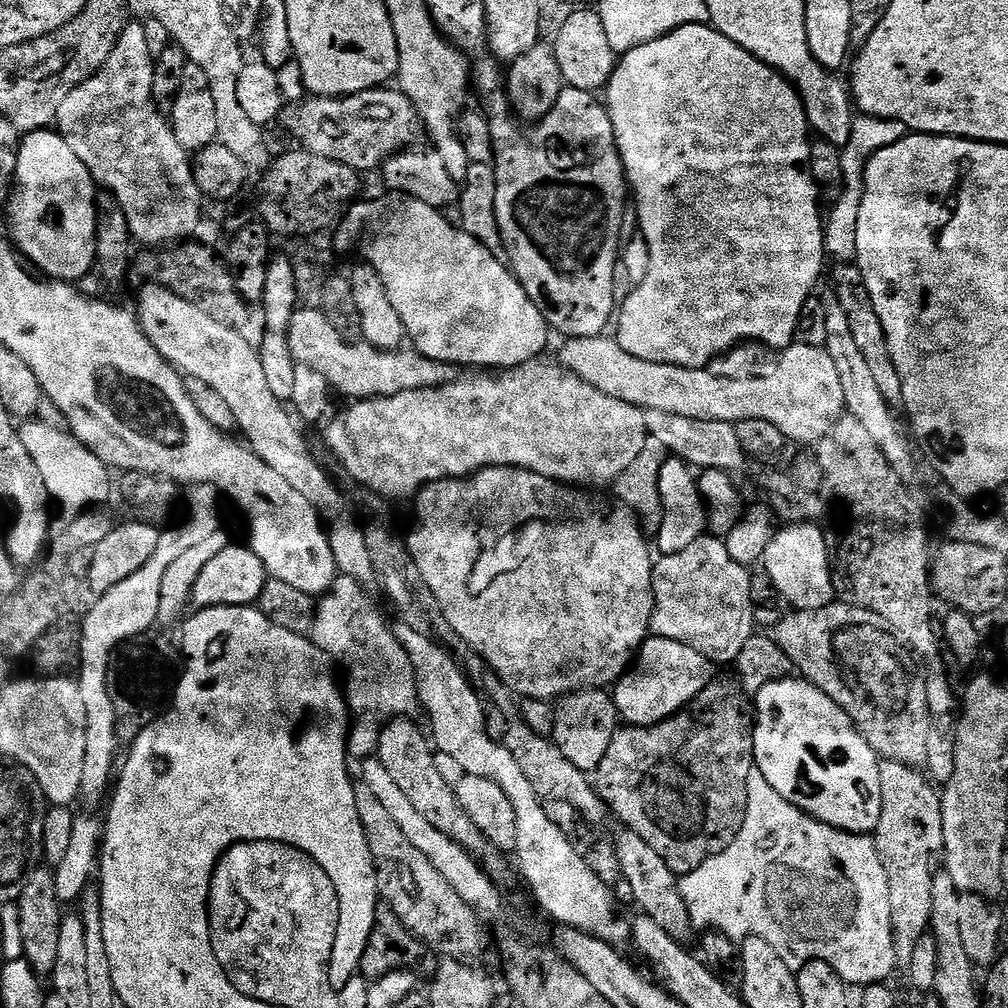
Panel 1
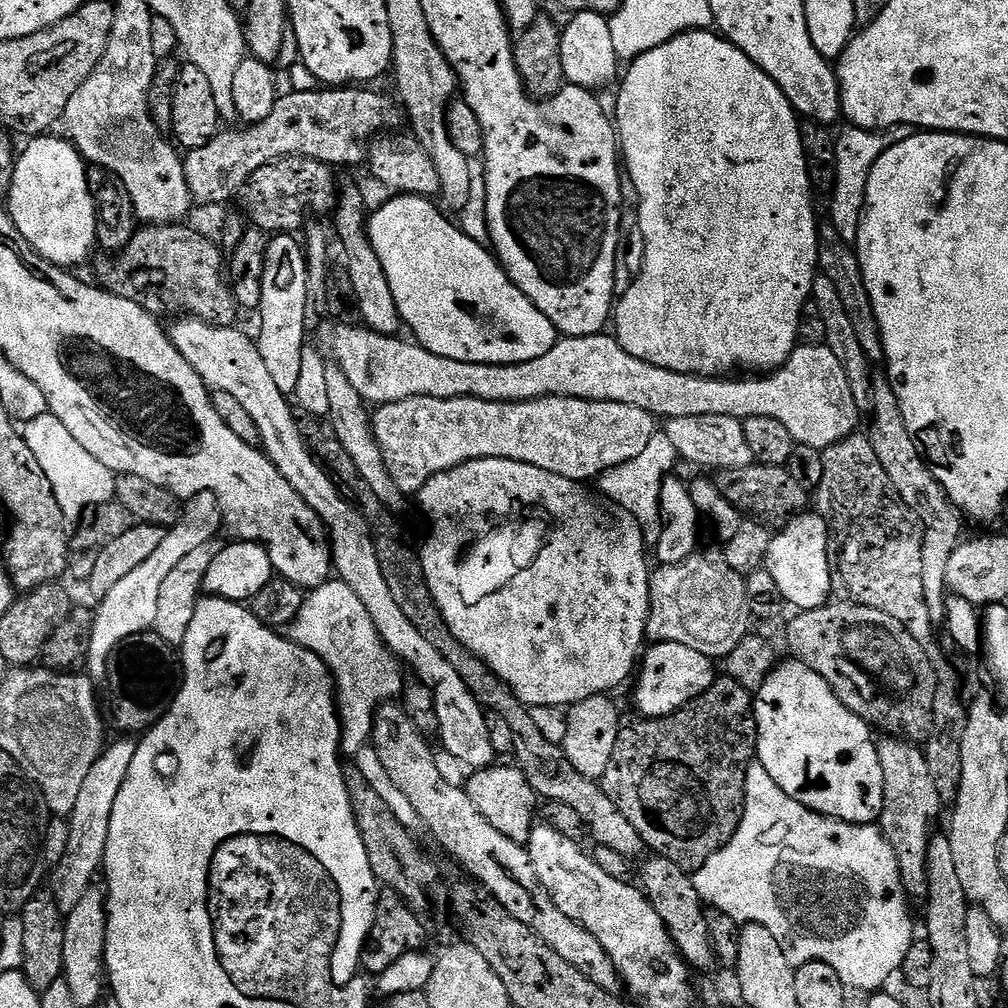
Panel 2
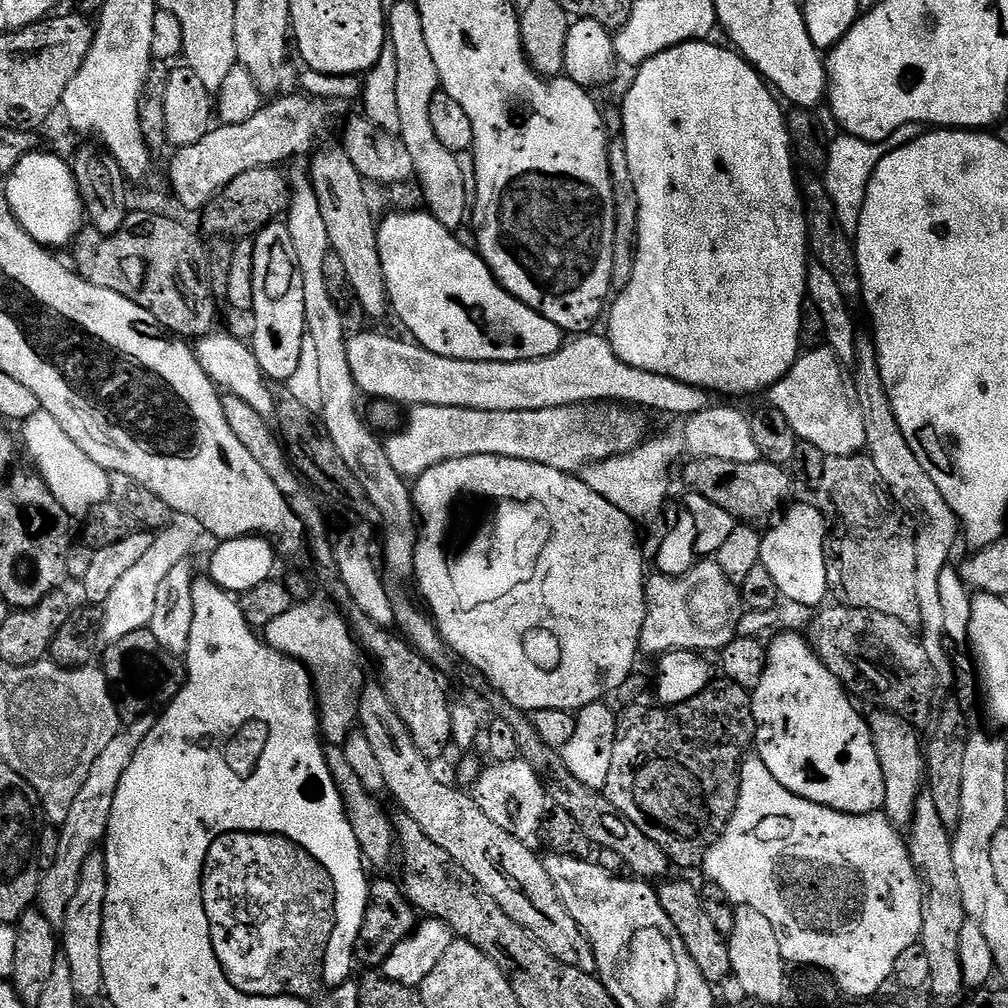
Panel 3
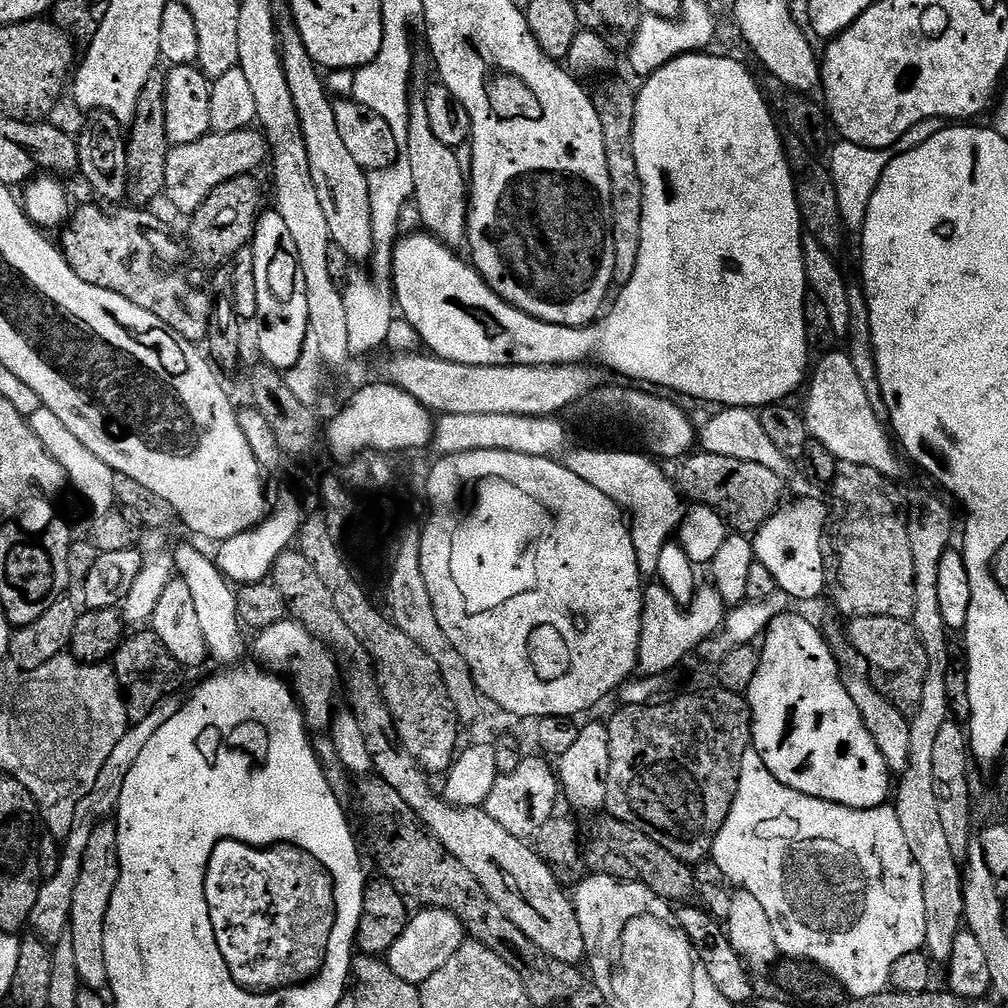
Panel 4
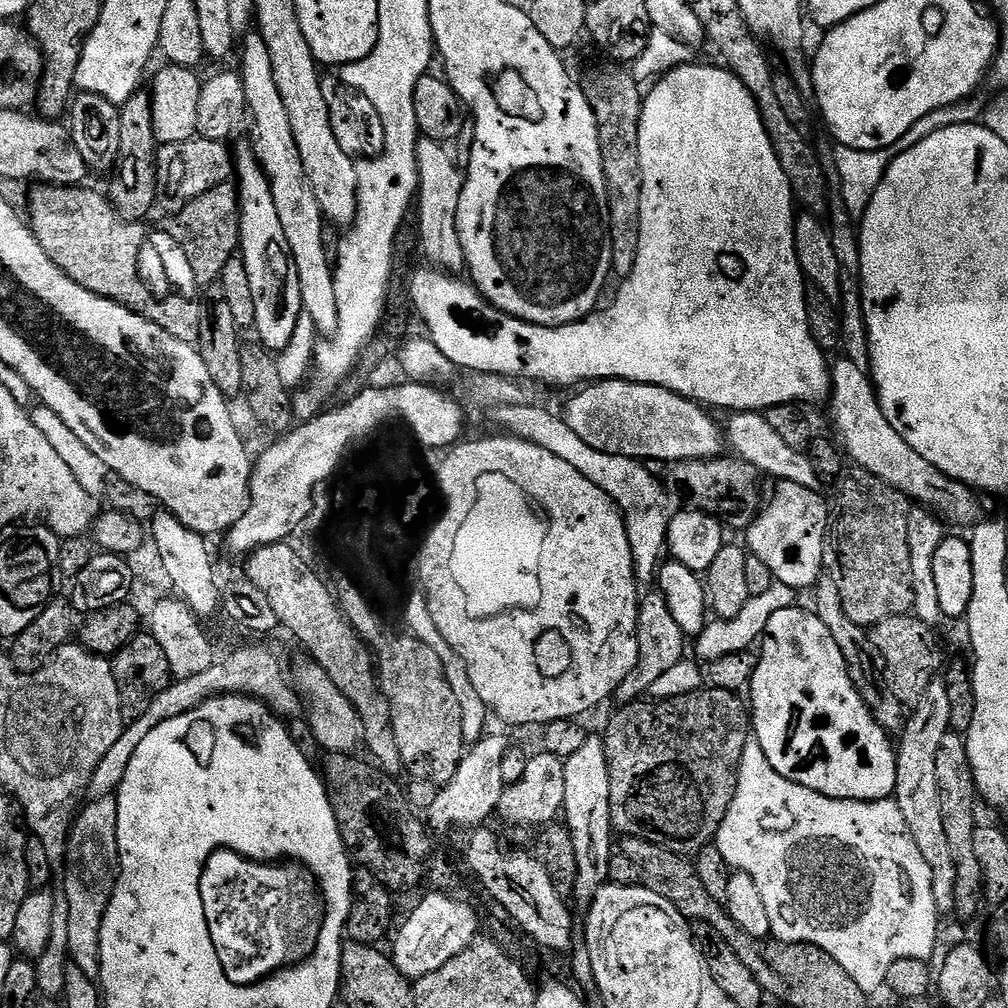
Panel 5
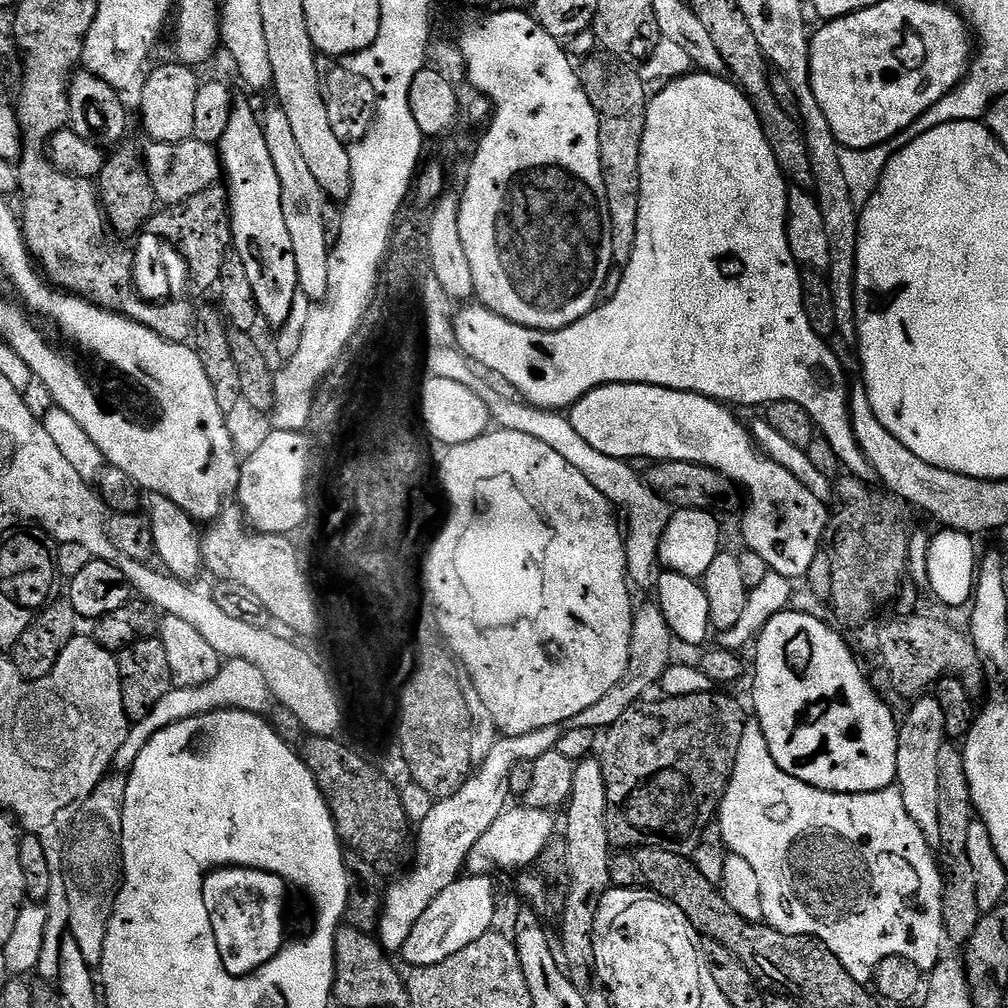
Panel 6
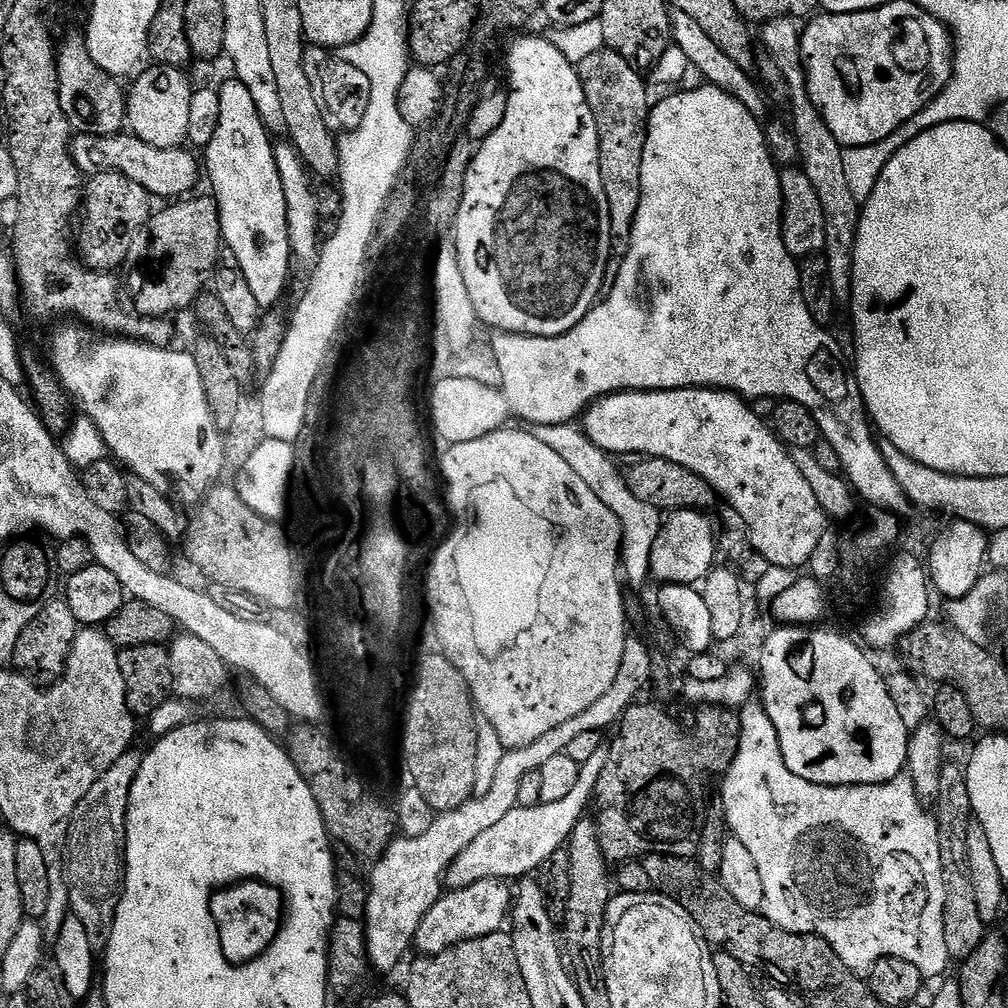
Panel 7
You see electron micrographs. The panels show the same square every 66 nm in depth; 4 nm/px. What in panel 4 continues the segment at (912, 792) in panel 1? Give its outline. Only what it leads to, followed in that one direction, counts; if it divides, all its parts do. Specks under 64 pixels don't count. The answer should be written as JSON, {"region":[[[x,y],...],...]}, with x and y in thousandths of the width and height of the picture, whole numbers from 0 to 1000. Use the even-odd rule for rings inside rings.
{"region":[[[844,641],[836,642],[830,642],[828,649],[830,657],[833,658],[833,672],[839,681],[839,688],[843,688],[847,700],[851,700],[851,708],[855,708],[855,716],[859,720],[859,724],[863,724],[863,732],[867,732],[882,767],[895,768],[900,764],[903,756],[902,711],[898,709],[893,699],[884,698],[867,681],[865,671],[861,668],[859,653],[855,653],[851,649],[851,645],[847,645]]]}

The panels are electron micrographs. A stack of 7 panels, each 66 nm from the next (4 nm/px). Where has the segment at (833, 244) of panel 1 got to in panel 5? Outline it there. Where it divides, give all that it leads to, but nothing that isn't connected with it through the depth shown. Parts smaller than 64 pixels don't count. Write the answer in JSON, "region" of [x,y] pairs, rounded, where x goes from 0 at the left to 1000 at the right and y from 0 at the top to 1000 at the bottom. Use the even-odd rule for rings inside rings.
{"region":[[[961,97],[955,103],[943,103],[919,113],[919,117],[907,121],[907,125],[903,125],[903,129],[899,129],[899,133],[895,133],[895,137],[891,137],[888,147],[847,149],[846,147],[830,146],[828,148],[829,175],[833,178],[831,194],[837,199],[837,207],[841,209],[842,214],[856,215],[858,208],[863,204],[863,196],[867,196],[867,188],[871,188],[871,181],[875,181],[875,173],[879,173],[879,169],[883,165],[883,161],[887,161],[890,151],[898,151],[903,149],[903,145],[911,145],[911,141],[915,141],[915,137],[923,137],[923,133],[927,133],[938,125],[965,122],[974,111],[973,104],[968,104],[968,101],[967,98]]]}

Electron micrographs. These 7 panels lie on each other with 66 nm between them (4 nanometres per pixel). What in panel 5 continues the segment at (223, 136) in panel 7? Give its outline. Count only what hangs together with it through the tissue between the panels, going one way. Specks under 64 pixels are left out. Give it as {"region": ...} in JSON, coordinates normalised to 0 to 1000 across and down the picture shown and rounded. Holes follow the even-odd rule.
{"region":[[[249,142],[233,144],[232,179],[238,196],[236,250],[244,260],[244,272],[248,272],[248,288],[252,288],[252,329],[258,332],[255,333],[257,340],[267,349],[277,351],[284,343],[288,343],[288,335],[292,335],[296,315],[302,309],[300,280],[296,278],[294,258],[284,240],[284,228],[280,228],[280,219],[276,217],[276,204],[272,204],[272,192],[266,174]]]}

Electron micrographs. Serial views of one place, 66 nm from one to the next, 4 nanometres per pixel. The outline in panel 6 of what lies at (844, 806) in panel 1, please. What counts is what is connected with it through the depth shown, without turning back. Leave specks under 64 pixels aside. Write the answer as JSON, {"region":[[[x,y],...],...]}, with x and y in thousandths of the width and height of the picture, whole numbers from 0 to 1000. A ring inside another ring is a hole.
{"region":[[[779,605],[768,609],[764,617],[754,627],[749,636],[750,643],[750,672],[746,675],[746,698],[750,701],[749,717],[756,720],[756,728],[760,728],[760,740],[764,740],[764,748],[768,756],[780,768],[792,772],[792,776],[800,776],[812,784],[820,786],[834,786],[835,788],[851,788],[852,786],[870,786],[876,782],[883,782],[889,778],[889,761],[891,760],[891,721],[890,711],[885,711],[885,706],[881,703],[881,698],[865,684],[863,676],[857,672],[857,667],[853,664],[853,659],[849,656],[847,648],[841,644],[841,639],[820,619],[817,615],[813,615],[810,611],[805,611],[802,607],[786,607]]]}

